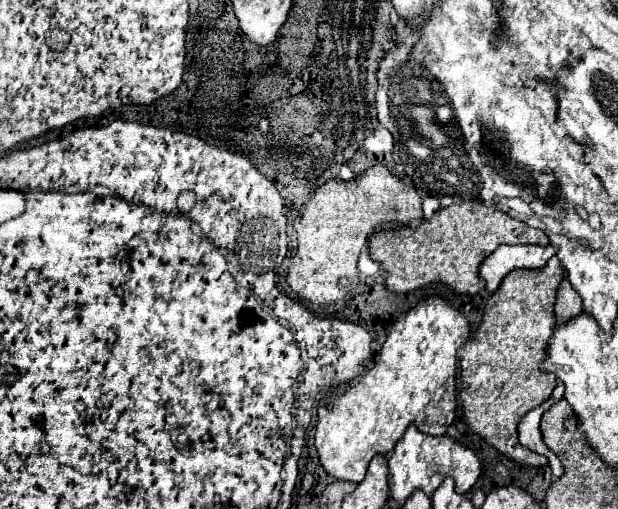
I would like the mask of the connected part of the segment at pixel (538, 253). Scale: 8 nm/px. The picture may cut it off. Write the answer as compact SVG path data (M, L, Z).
M501 245L497 247L497 251L493 251L491 255L487 255L483 259L483 263L479 265L479 277L483 277L485 281L489 281L489 289L491 289L491 279L499 279L505 275L505 271L513 271L513 269L543 269L545 263L557 253L557 247L547 245Z

